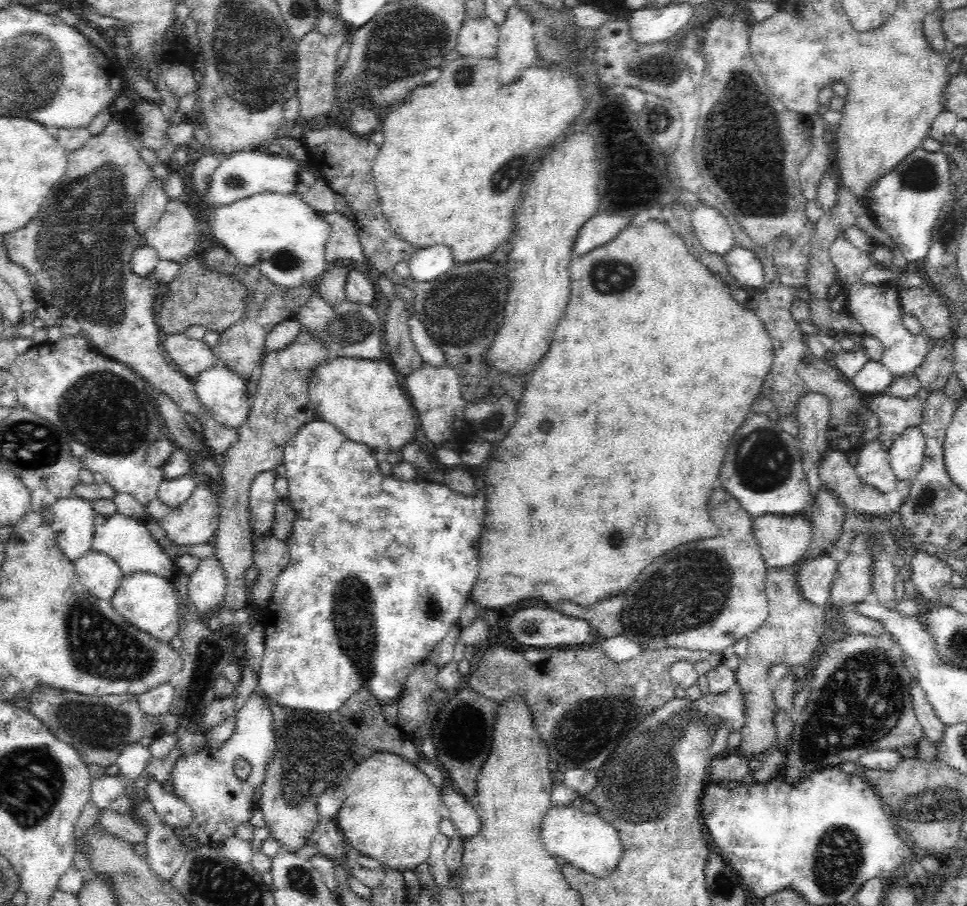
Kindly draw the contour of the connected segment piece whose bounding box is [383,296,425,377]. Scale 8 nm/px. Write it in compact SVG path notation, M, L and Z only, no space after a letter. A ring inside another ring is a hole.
M402 296L389 299L388 309L383 332L387 344L386 358L396 372L407 377L425 364L409 333L408 322L414 315L413 310Z

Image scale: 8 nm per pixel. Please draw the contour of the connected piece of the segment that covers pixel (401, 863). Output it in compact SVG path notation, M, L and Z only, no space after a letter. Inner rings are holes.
M376 753L359 762L356 768L342 782L345 800L334 819L343 834L348 848L357 850L361 856L382 862L384 866L405 870L413 870L418 864L429 858L430 844L439 832L443 805L440 790L432 784L415 763L392 753Z

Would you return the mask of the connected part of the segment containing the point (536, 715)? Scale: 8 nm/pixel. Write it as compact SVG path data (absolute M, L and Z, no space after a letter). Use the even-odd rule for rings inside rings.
M590 645L578 646L576 650L564 648L556 650L543 663L531 665L519 652L513 652L496 646L488 648L478 664L478 668L470 674L468 686L474 693L484 696L502 706L504 702L522 698L533 715L535 732L548 749L551 761L564 764L566 768L586 768L591 771L606 762L606 758L614 752L616 744L644 718L649 718L655 710L676 698L676 684L670 677L669 669L674 662L686 660L694 664L703 659L709 659L707 651L692 651L684 648L666 648L663 650L648 651L644 656L632 662L616 664L612 660L593 650Z

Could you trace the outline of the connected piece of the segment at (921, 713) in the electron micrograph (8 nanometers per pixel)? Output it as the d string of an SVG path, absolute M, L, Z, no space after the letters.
M914 674L911 676L911 702L914 706L913 711L918 718L922 731L929 740L937 745L942 737L945 725L938 721L934 709L931 707L926 694L920 683L918 683L917 677Z

